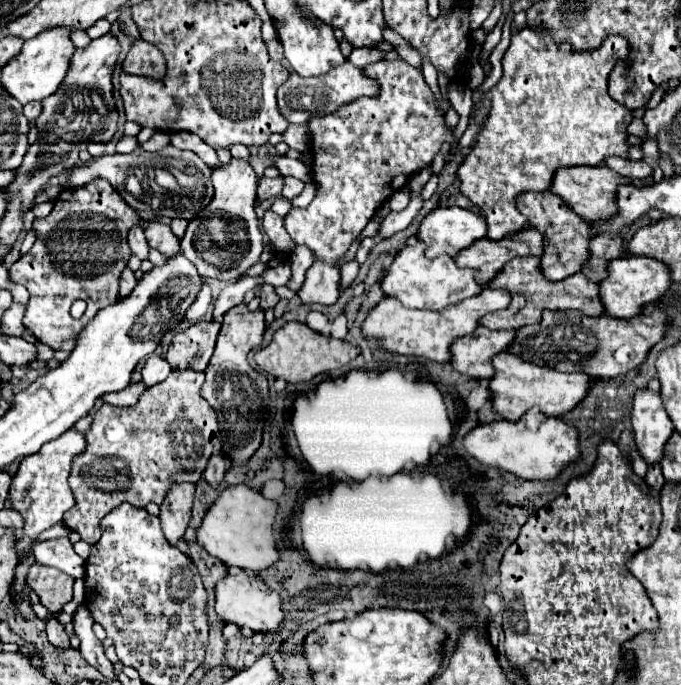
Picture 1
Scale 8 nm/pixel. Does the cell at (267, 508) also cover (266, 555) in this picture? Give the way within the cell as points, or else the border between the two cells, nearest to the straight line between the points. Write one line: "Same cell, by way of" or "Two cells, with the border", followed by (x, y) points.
Same cell, by way of (262, 532)

